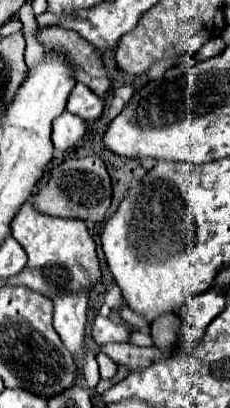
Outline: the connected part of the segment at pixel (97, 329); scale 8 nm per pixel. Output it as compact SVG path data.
M96 317L94 325L92 325L92 337L98 345L106 345L106 343L112 343L112 341L128 341L130 339L130 333L124 325L118 325L106 317Z

